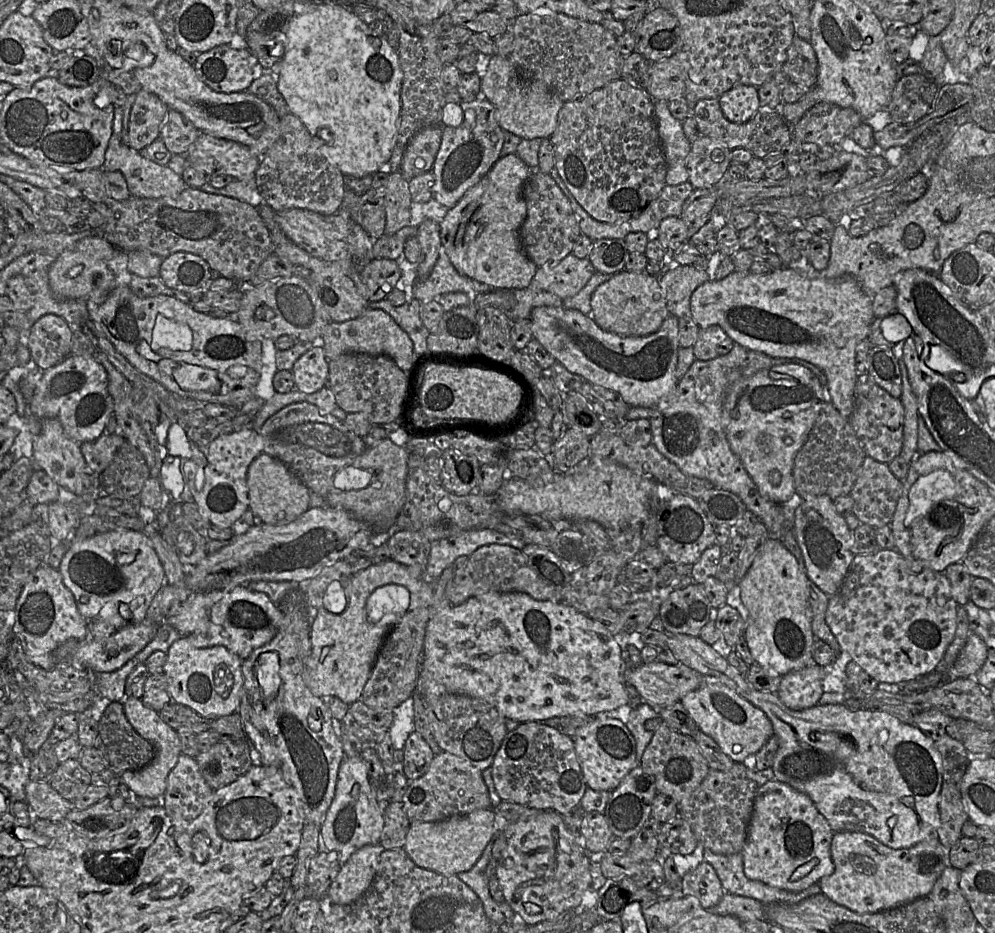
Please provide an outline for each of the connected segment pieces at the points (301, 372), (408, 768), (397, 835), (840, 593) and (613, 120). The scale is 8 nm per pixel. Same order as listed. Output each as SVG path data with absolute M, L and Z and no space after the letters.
M314 346L302 354L294 363L291 372L295 389L304 393L314 393L327 386L329 361L324 348Z
M416 732L406 740L404 747L403 773L410 781L423 776L435 757L427 742Z
M403 802L384 805L384 828L380 844L385 850L404 848L411 822Z
M880 549L874 554L855 555L848 574L836 594L830 597L826 610L825 621L832 634L839 644L840 651L846 653L850 660L858 664L870 677L878 683L896 684L903 681L910 681L936 670L943 659L945 652L952 643L956 631L956 618L959 605L951 593L951 585L943 572L931 569L924 569L921 572L914 572L907 560L896 550Z
M622 78L612 81L582 98L564 102L558 114L557 127L550 136L554 147L554 168L579 205L595 220L606 223L620 223L634 218L659 195L666 185L666 159L658 134L657 121L654 114L654 103L654 99L650 97L646 90L636 87Z

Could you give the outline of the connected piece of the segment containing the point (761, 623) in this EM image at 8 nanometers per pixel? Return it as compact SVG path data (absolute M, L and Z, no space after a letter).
M768 539L739 582L740 598L748 610L744 638L759 666L785 676L809 665L817 640L808 616L807 588L796 558L782 541Z

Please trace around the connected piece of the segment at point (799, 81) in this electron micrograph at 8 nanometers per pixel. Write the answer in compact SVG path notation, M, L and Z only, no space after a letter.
M795 39L787 51L787 60L782 66L794 84L813 88L818 80L818 61L810 41Z

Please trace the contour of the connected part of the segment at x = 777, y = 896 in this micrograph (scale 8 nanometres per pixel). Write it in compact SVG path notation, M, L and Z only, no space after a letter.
M698 843L692 859L704 861L713 866L725 893L755 899L764 905L797 904L821 893L819 883L800 892L790 892L750 880L744 874L741 853L715 854Z

